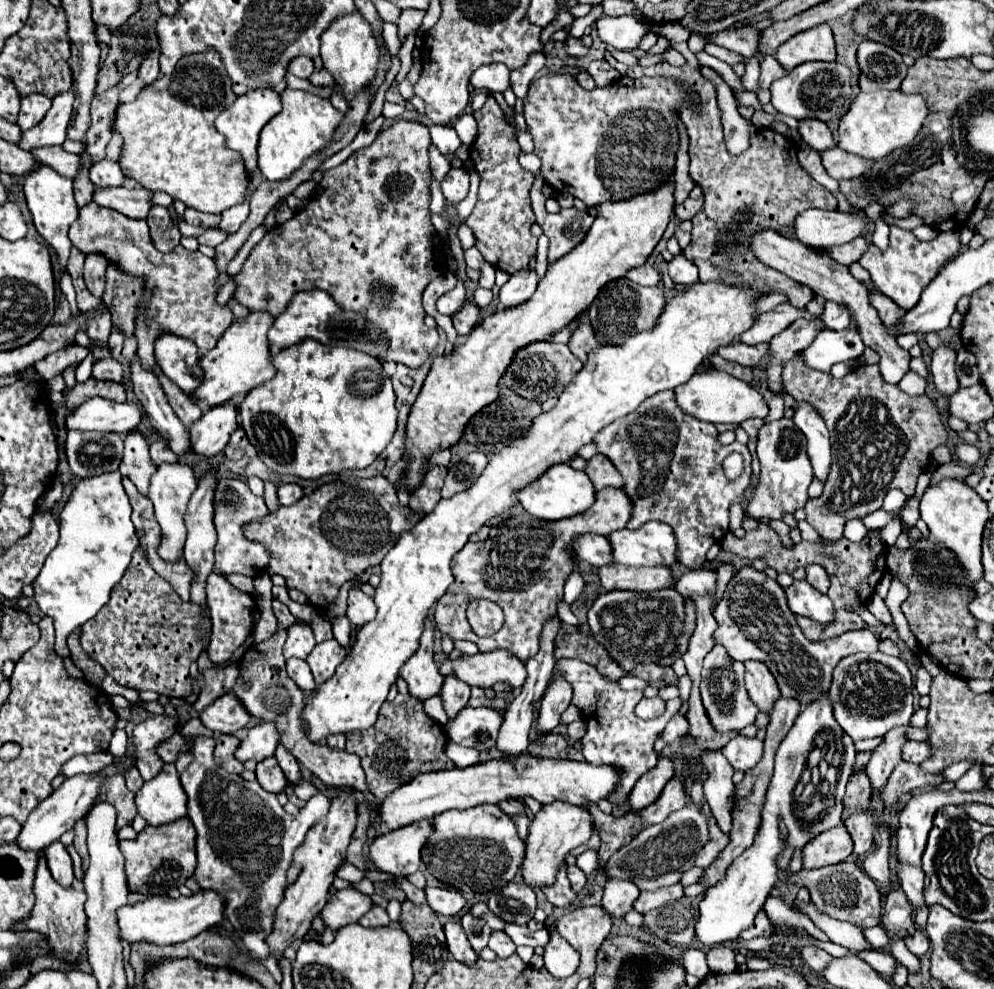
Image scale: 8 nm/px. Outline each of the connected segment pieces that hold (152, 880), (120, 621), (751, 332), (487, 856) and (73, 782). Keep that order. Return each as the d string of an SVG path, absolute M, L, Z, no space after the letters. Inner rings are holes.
M178 819L160 827L146 827L132 841L120 841L128 855L128 889L140 895L166 895L192 877L196 869L196 831L190 819Z
M136 549L126 575L110 593L106 607L90 623L82 625L80 647L122 687L188 697L194 693L190 665L204 647L194 631L194 625L200 621L198 617L200 609L194 603L182 601L170 583L146 563L144 553Z
M780 303L776 309L760 315L754 321L754 325L740 335L740 341L746 343L746 345L756 345L756 343L770 341L776 333L784 331L790 323L794 323L800 317L812 319L812 315L806 309L804 311L798 311L790 303Z
M478 805L470 807L466 811L444 811L434 817L436 833L428 839L426 847L422 849L422 861L426 869L442 883L462 891L462 893L486 893L486 891L498 891L510 883L518 869L524 863L526 855L526 843L518 837L518 831L514 827L514 821L498 807L498 805Z
M90 773L90 775L74 775L70 779L66 779L60 789L56 789L48 799L44 799L32 813L30 819L26 819L26 823L22 825L22 831L16 839L16 843L20 845L20 849L24 851L42 851L46 847L46 843L58 841L62 833L74 829L76 821L86 817L86 811L90 809L90 805L96 801L98 791L102 791L102 783L106 781L106 777L98 775L98 773Z

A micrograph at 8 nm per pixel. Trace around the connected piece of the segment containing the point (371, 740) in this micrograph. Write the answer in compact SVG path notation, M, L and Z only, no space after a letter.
M398 677L396 685L396 699L386 701L380 707L374 727L346 735L346 751L356 753L362 759L368 789L376 795L378 801L384 801L392 791L410 783L410 779L420 773L454 767L454 763L450 763L450 757L446 755L446 735L442 725L424 713L424 703L410 695L404 679Z

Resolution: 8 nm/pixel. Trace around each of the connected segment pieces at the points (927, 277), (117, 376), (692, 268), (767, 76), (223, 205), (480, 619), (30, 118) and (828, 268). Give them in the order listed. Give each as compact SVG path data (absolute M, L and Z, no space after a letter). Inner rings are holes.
M890 225L890 245L886 251L878 249L874 243L868 247L868 251L858 259L858 263L870 273L872 283L878 291L894 299L902 309L912 309L924 287L938 275L938 271L962 251L960 243L960 231L940 231L934 241L918 241L912 231L904 231L896 225Z
M102 359L98 363L94 363L92 369L92 377L98 379L110 379L110 381L122 381L122 365L114 359Z
M684 255L674 257L668 263L668 271L670 271L672 281L676 281L676 283L696 283L698 281L696 265L692 261L688 261Z
M772 55L762 57L762 61L760 61L760 81L758 81L760 87L770 87L772 81L782 79L784 75L786 75L786 71L782 69L782 65Z
M218 51L182 57L170 77L156 79L132 103L118 107L114 123L124 137L118 159L122 173L144 189L164 191L172 199L180 199L186 207L204 213L222 213L246 201L252 191L246 165L242 165L238 153L226 147L226 139L214 127L214 119L234 101L230 75L226 75Z
M486 599L472 601L468 605L466 615L468 615L468 623L472 625L474 633L478 633L480 637L494 635L504 623L502 609L494 601L486 601Z
M26 95L22 99L22 109L18 117L18 125L26 131L32 129L34 125L40 123L40 119L48 113L50 109L50 99L44 95Z
M760 231L754 239L752 239L752 251L754 255L766 263L768 267L778 269L780 273L786 273L790 279L808 285L816 295L822 295L826 301L834 301L838 305L848 307L852 319L856 321L856 327L860 331L860 337L864 341L864 345L872 347L878 355L880 355L880 371L882 377L888 383L898 383L906 373L908 373L908 363L910 363L910 355L908 351L900 349L896 343L896 337L888 333L888 329L884 327L884 323L878 319L878 311L874 311L874 307L870 307L870 291L864 283L856 281L846 265L834 263L834 259L830 259L828 253L824 251L814 251L810 247L802 247L802 243L786 239L782 235L778 235L776 231Z

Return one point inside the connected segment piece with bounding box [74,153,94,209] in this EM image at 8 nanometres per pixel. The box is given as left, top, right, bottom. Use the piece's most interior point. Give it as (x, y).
(83, 188)

